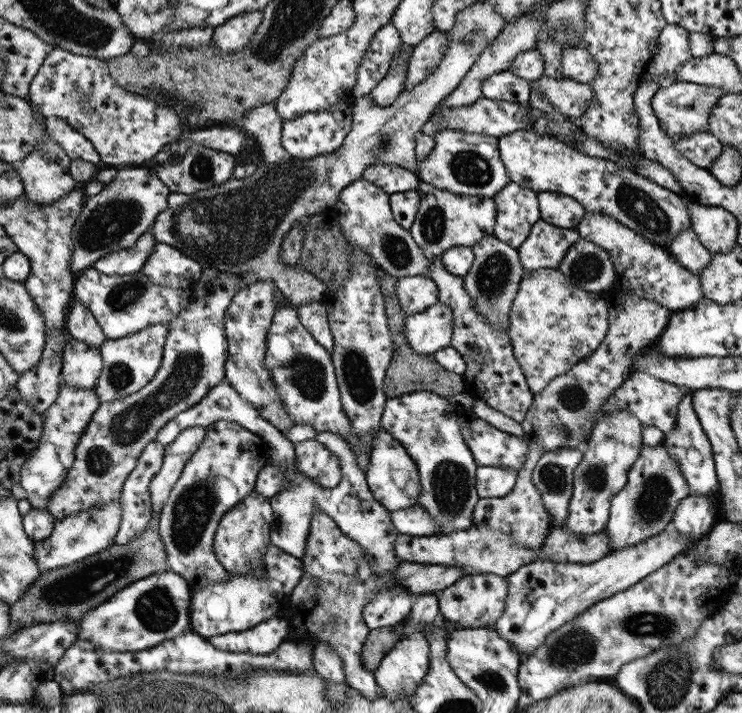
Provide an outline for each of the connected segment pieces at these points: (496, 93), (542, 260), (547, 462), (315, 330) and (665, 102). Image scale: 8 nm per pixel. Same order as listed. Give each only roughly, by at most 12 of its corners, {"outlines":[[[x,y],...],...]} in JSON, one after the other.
{"outlines":[[[509,70],[488,76],[484,98],[529,105],[529,81]],[[538,220],[517,248],[524,270],[557,269],[582,237]],[[583,448],[545,452],[533,469],[554,526],[562,527]],[[325,304],[295,305],[303,327],[331,354]],[[676,80],[652,111],[674,142],[707,131],[724,89]]]}

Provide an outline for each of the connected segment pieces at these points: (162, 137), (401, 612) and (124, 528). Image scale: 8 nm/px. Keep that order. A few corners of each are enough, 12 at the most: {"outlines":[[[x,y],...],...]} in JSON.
{"outlines":[[[60,47],[26,100],[141,166],[185,129],[172,108],[128,93],[107,60]],[[380,588],[362,610],[372,631],[409,617],[415,597]],[[148,444],[121,492],[116,542],[138,538],[153,516],[150,484],[165,445]]]}

